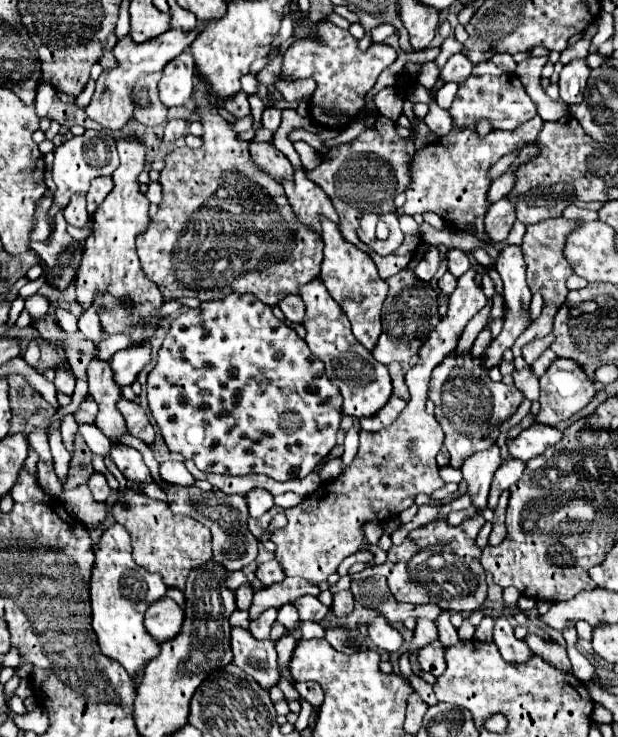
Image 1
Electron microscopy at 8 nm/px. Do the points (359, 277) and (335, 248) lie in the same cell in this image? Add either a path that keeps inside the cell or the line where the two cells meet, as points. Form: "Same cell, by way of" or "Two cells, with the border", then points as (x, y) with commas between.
Same cell, by way of (351, 280)

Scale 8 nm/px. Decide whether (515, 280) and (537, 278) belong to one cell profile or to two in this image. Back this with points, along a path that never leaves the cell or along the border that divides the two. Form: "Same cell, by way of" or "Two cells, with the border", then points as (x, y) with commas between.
Two cells, with the border (521, 246), (523, 259), (526, 263), (526, 280), (529, 289), (533, 292)

